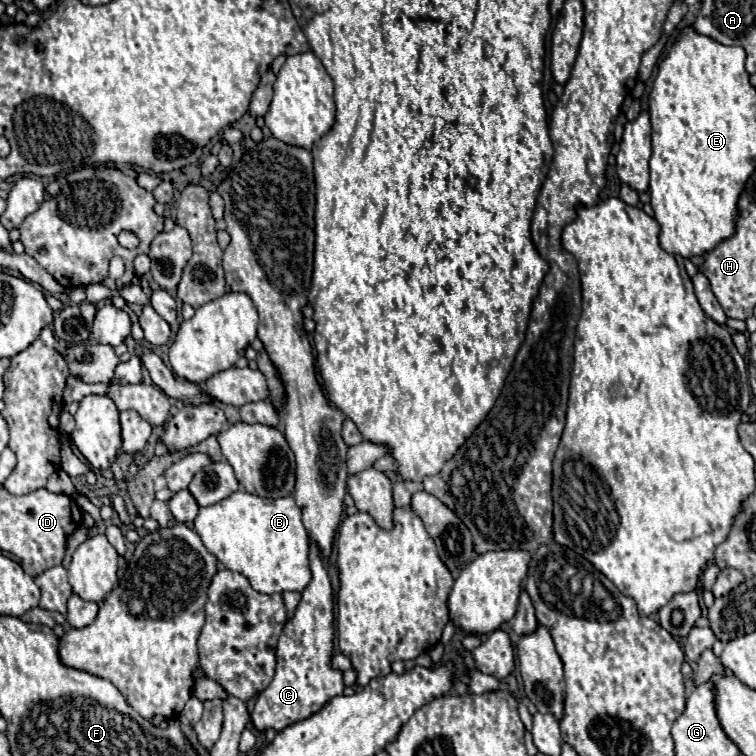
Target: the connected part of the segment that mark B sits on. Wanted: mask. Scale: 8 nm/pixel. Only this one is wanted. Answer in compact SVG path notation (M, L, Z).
M236 490L228 498L200 508L194 520L194 530L196 528L206 550L214 554L224 568L246 576L254 590L262 594L286 590L302 592L308 586L310 538L302 524L300 508L296 508L292 496L262 498L244 490Z

